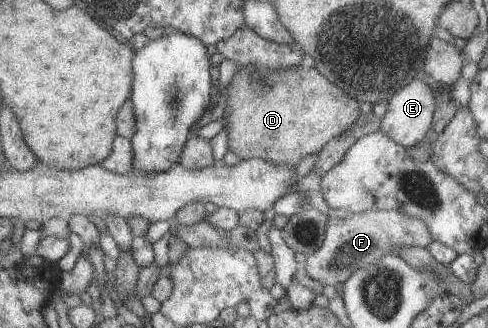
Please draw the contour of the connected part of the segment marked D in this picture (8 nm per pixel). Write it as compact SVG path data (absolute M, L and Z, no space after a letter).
M248 64L235 71L224 91L226 91L226 106L221 119L225 121L227 151L233 151L239 160L258 158L275 164L295 166L307 155L320 151L327 141L342 133L362 115L358 110L359 102L321 76L314 66L309 68L301 66L290 66L284 69L266 68L261 69L258 75L258 71L251 69L251 65Z

